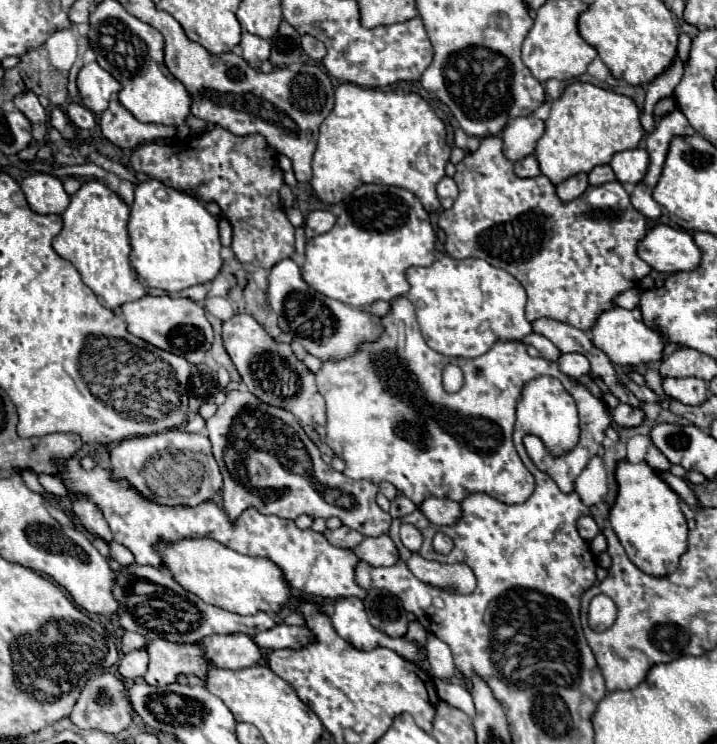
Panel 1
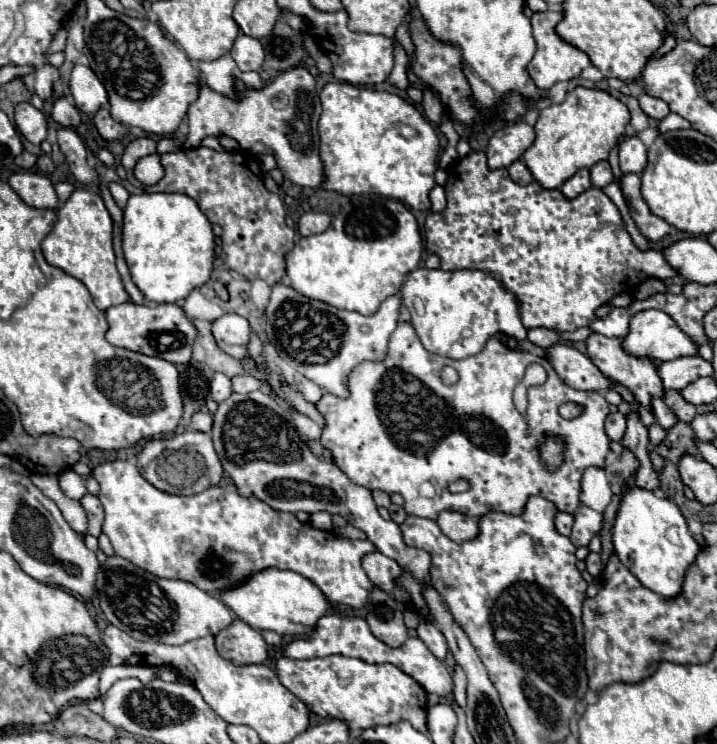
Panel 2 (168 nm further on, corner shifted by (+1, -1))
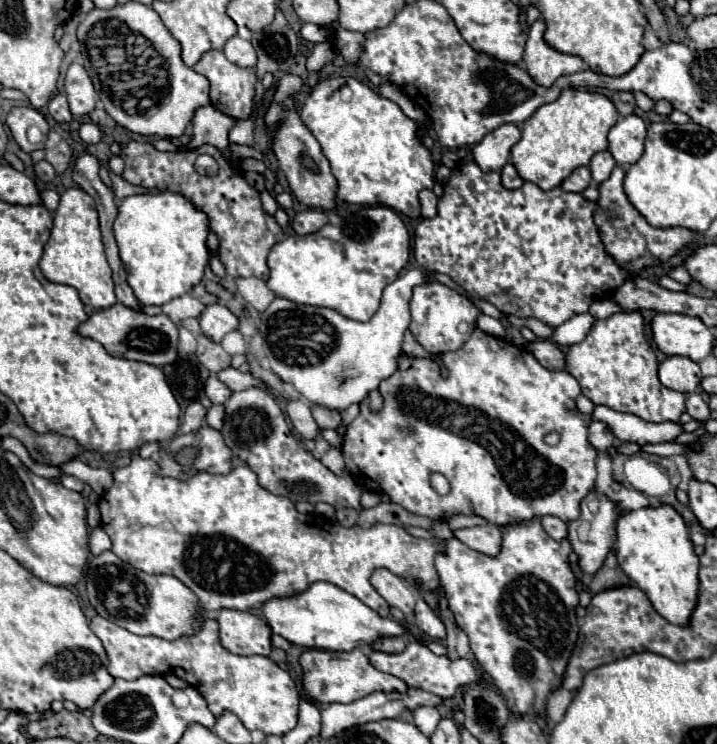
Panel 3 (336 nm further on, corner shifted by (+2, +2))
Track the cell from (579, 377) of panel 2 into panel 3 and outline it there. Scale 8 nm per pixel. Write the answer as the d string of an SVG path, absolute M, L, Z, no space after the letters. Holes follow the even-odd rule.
M551 340L531 342L531 352L537 358L537 362L543 364L545 368L551 368L551 370L563 370L565 368L565 354Z

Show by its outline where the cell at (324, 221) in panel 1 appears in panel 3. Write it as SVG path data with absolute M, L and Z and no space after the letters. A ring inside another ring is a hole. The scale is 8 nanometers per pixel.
M303 210L295 216L293 220L293 230L297 234L311 234L317 232L319 228L323 228L327 224L327 214L321 210Z

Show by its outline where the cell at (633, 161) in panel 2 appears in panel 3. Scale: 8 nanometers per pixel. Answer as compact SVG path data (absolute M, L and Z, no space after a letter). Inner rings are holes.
M629 114L617 120L617 124L609 130L609 152L617 160L617 164L635 164L643 154L647 126L637 114Z

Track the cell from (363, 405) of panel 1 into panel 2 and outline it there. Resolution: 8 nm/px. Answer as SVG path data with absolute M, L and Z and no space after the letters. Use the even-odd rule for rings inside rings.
M400 321L390 337L386 357L376 363L368 361L356 365L352 369L352 375L348 377L348 391L348 399L340 399L324 391L322 399L316 403L318 411L326 421L320 439L322 447L332 451L334 463L356 485L368 489L382 489L386 493L400 493L404 497L406 513L416 517L436 519L436 515L444 509L460 511L470 517L486 515L490 509L520 515L530 495L542 495L556 503L560 511L576 513L580 505L578 497L584 469L590 465L604 467L604 457L610 447L610 439L604 431L604 419L610 411L602 393L576 391L568 387L546 359L536 357L528 351L514 351L500 343L496 337L490 337L486 347L478 355L454 361L428 353L422 347L412 323ZM530 363L540 363L546 369L548 379L538 387L528 387L528 409L522 415L514 407L512 393L514 387L522 381L526 365ZM444 365L450 365L460 373L460 381L456 385L448 387L442 383L440 371ZM562 403L582 405L582 413L574 419L564 419L558 413L558 407ZM542 433L564 435L564 463L556 473L550 473L538 457L536 445L542 441ZM458 477L466 477L472 481L472 487L466 493L448 491L448 485Z

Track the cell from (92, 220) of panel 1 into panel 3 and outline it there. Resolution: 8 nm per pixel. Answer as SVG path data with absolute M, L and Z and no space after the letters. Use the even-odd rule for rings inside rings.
M67 188L61 194L59 206L53 216L53 230L45 244L43 256L39 260L39 268L47 280L55 284L73 286L79 292L81 302L93 310L109 308L117 302L113 292L115 284L111 278L111 268L107 264L103 242L101 242L95 202L81 188Z

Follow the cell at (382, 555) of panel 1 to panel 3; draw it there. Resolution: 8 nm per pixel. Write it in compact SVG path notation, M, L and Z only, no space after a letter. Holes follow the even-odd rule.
M379 568L371 576L371 584L389 602L389 606L399 608L405 614L405 618L413 616L417 594L413 588L409 588L409 584L405 580L401 580L399 576L391 574L385 568Z

